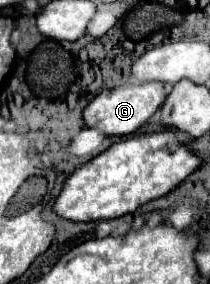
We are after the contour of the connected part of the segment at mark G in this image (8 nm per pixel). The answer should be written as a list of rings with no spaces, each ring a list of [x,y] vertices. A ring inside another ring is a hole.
[[[144,82],[144,84],[122,84],[112,90],[102,90],[82,112],[82,120],[88,128],[96,128],[106,136],[128,136],[138,132],[146,120],[156,114],[166,98],[166,86],[160,82]]]

